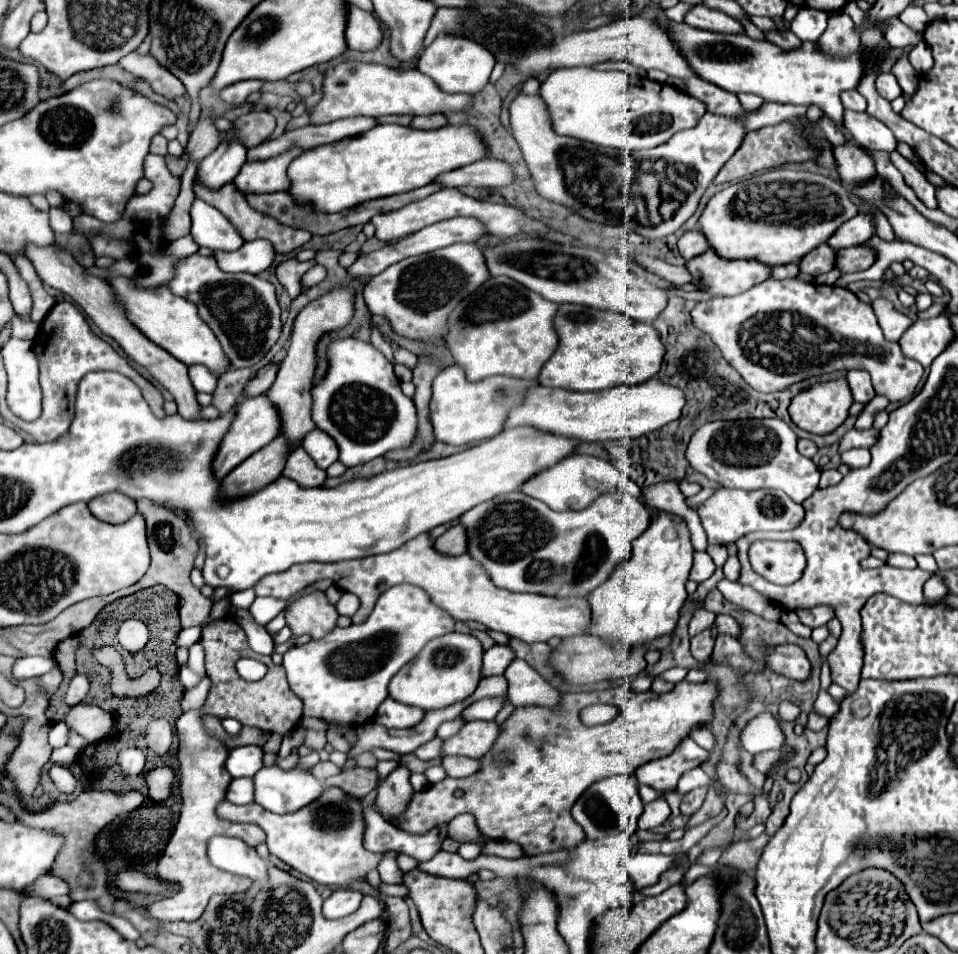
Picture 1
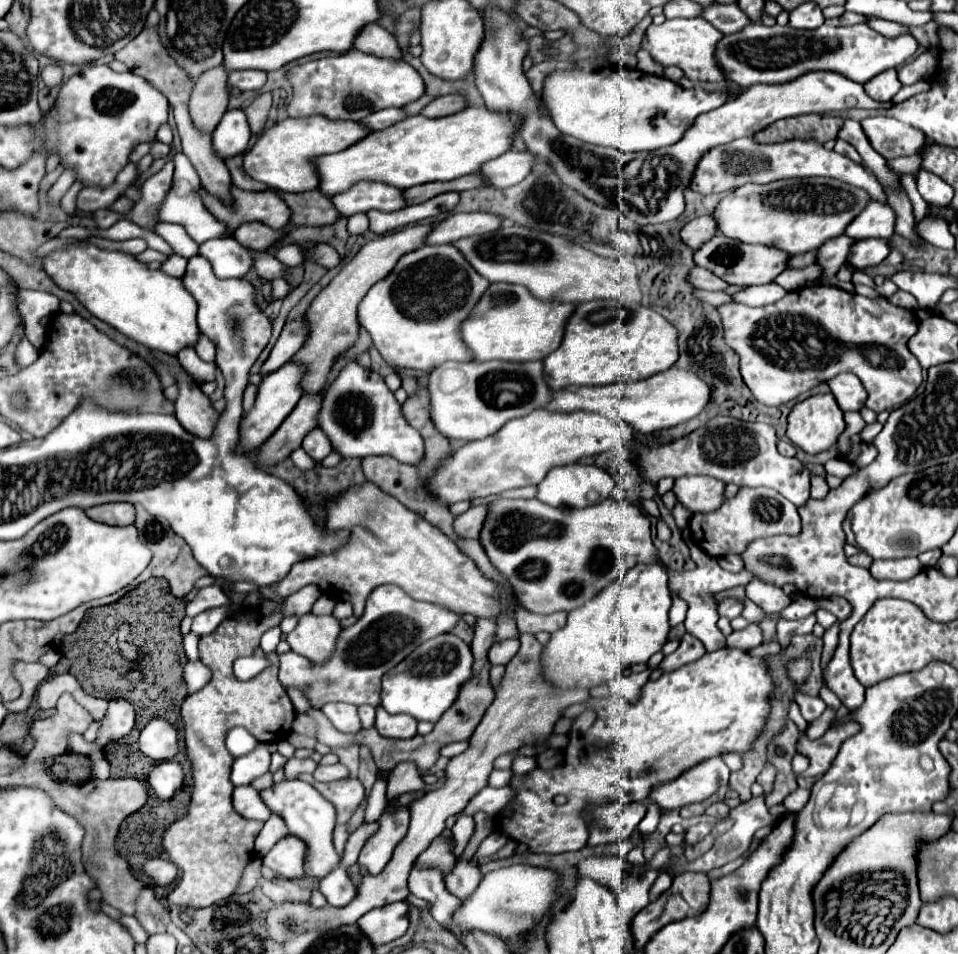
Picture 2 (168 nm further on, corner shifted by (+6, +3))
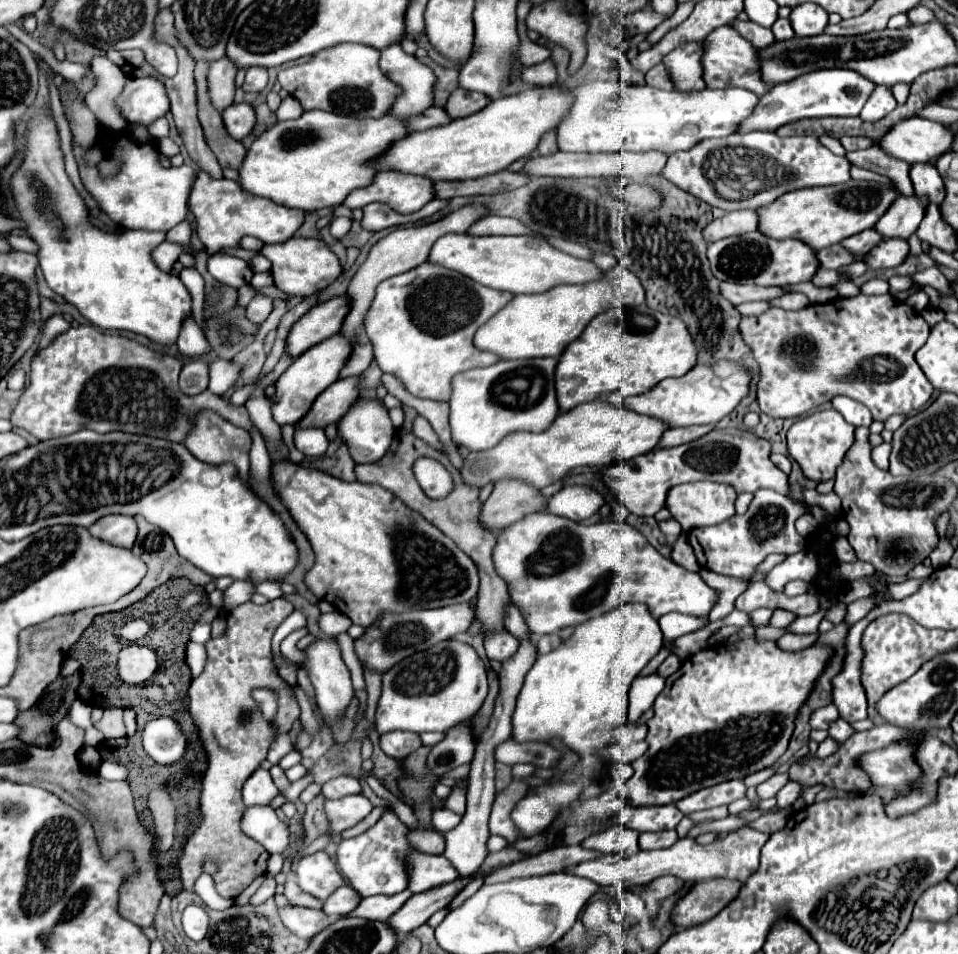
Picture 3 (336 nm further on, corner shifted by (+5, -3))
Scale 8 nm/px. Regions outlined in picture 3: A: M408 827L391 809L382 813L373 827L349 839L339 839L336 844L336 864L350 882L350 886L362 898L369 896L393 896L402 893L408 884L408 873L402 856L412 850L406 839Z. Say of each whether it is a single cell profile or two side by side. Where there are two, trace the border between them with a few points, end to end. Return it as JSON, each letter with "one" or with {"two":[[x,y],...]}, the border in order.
{"A":"one"}

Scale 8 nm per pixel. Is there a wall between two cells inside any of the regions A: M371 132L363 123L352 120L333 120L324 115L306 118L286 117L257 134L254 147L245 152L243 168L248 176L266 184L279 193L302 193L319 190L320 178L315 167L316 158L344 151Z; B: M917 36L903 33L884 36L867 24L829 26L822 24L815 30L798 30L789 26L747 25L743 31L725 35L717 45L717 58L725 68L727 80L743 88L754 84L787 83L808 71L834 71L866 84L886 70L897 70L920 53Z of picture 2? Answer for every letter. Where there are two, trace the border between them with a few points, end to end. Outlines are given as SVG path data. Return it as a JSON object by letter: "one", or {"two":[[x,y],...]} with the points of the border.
{"A":"one","B":"one"}

